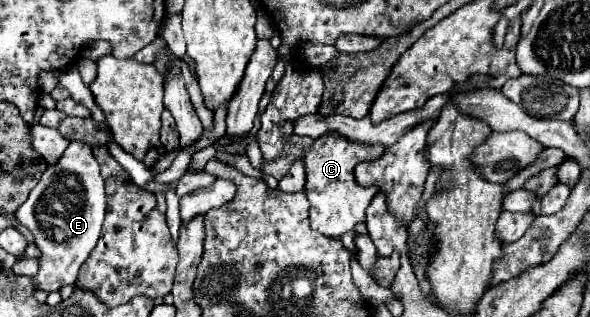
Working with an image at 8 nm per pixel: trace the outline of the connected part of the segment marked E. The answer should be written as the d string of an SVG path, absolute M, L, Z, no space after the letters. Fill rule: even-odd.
M72 141L64 157L44 171L44 177L40 179L36 189L32 189L26 203L16 211L18 221L34 233L36 245L42 251L40 271L34 277L34 289L50 293L58 291L64 285L76 283L80 265L88 259L100 237L104 213L106 195L100 165L88 145Z

